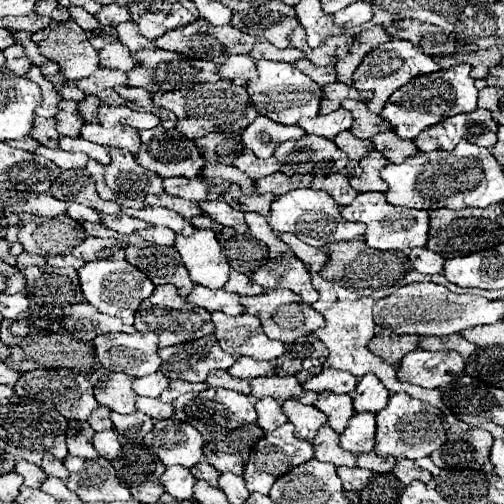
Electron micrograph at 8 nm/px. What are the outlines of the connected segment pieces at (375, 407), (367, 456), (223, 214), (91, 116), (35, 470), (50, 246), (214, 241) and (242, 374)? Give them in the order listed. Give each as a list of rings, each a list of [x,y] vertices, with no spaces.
[[[372,373],[364,375],[356,389],[350,393],[352,397],[352,403],[354,403],[354,409],[358,413],[378,413],[382,407],[386,407],[388,403],[388,389],[380,383],[380,379]]]
[[[374,451],[356,455],[356,467],[370,469],[376,473],[390,473],[394,469],[394,461],[396,461],[394,457],[378,457]]]
[[[200,201],[198,207],[204,211],[204,215],[208,215],[210,219],[214,219],[220,225],[232,227],[236,233],[246,233],[248,231],[248,225],[244,223],[244,213],[232,209],[224,201]]]
[[[86,95],[86,97],[78,103],[78,113],[80,113],[80,117],[82,117],[86,123],[98,123],[98,119],[96,119],[96,109],[98,109],[98,105],[100,105],[98,99],[94,99],[92,95]]]
[[[16,461],[14,471],[24,477],[24,483],[22,483],[24,487],[40,487],[42,481],[46,479],[46,473],[38,465],[32,465],[28,461]]]
[[[22,213],[18,227],[18,241],[24,247],[24,251],[42,257],[66,255],[86,237],[80,223],[66,215],[44,219]]]
[[[196,229],[190,237],[176,235],[174,249],[180,253],[190,279],[196,285],[220,289],[232,269],[222,255],[220,241],[210,229]]]
[[[238,357],[236,363],[228,369],[228,373],[240,379],[266,377],[266,375],[274,375],[274,365],[270,361],[254,361],[250,357]]]

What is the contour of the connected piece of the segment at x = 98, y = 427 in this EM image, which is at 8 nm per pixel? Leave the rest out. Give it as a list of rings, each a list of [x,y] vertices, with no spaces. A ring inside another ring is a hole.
[[[98,407],[96,411],[92,411],[92,415],[88,417],[88,423],[94,431],[104,431],[104,429],[112,429],[112,421],[110,421],[110,409],[108,407]]]

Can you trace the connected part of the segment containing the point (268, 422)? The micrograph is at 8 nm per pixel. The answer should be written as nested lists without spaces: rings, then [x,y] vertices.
[[[264,397],[264,399],[256,401],[256,405],[254,405],[256,407],[256,413],[258,413],[256,425],[262,427],[264,431],[274,431],[280,425],[284,425],[288,419],[282,413],[280,405],[282,405],[282,401],[276,401],[272,397]]]

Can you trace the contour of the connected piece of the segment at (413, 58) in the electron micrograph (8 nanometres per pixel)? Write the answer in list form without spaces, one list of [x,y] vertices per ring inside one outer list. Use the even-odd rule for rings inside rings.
[[[390,39],[388,43],[382,43],[380,47],[374,47],[362,61],[360,67],[356,69],[356,75],[352,75],[352,87],[358,91],[372,91],[374,97],[366,101],[370,113],[380,113],[384,103],[388,101],[388,97],[402,87],[404,83],[408,83],[410,79],[418,77],[418,75],[426,75],[426,73],[434,73],[440,71],[440,67],[432,61],[432,57],[424,55],[418,47],[414,47],[410,41],[402,41],[402,39]]]

